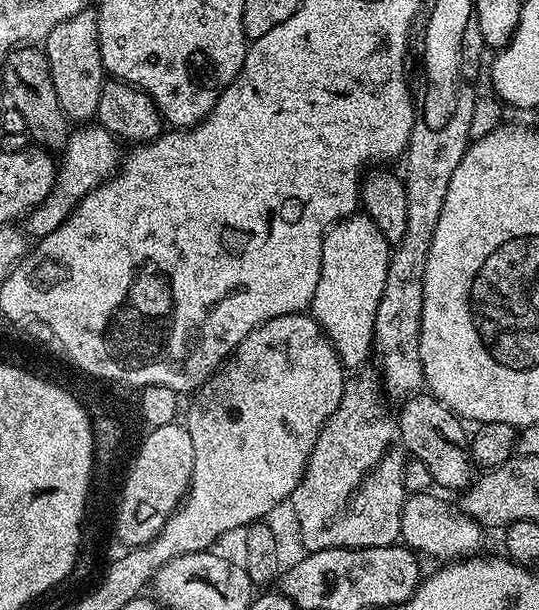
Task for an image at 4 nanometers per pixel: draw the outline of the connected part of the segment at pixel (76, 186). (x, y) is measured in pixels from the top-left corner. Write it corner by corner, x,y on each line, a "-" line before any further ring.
100,125
75,127
78,128
73,128
70,140
60,152
60,162
56,167
53,189
48,193
48,197
44,197
44,201
39,207
33,207
24,216
24,224
26,223
24,231
31,240
40,240
48,233
55,231
69,217
70,212
77,207
78,200
105,183
120,166
120,151
118,155
120,143
108,133
108,129
104,129

